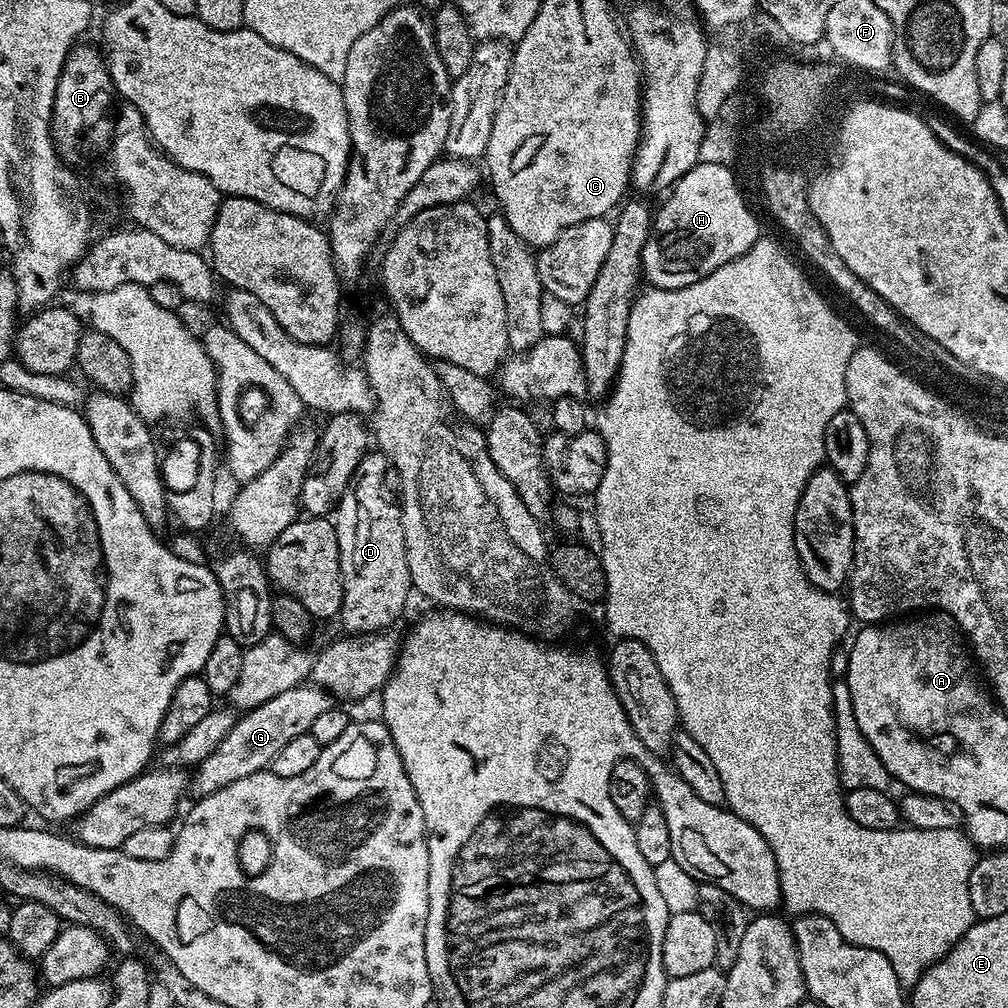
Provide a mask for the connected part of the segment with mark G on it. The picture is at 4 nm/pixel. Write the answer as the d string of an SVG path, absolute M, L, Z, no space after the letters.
M311 682L299 684L294 690L286 690L283 694L278 694L278 698L270 698L270 702L262 702L262 706L245 711L242 720L237 719L232 725L232 730L228 737L222 742L222 746L206 758L195 773L191 781L190 788L197 797L209 796L212 792L222 790L224 786L230 786L232 782L238 782L240 778L246 778L255 772L263 772L271 769L274 758L278 758L279 752L292 741L298 738L298 734L311 732L314 722L322 715L322 710L330 706L330 697L322 688L317 688Z

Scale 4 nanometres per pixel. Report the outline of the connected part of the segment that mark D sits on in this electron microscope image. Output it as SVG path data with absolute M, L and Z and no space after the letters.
M369 450L354 470L352 483L334 509L334 523L340 547L340 573L342 574L342 606L338 617L344 623L344 632L361 638L391 629L392 623L404 612L408 604L408 592L413 591L410 566L406 562L406 542L402 534L400 504L388 497L390 465L384 453Z

